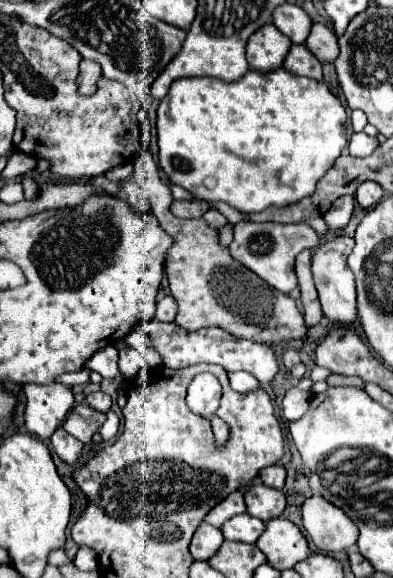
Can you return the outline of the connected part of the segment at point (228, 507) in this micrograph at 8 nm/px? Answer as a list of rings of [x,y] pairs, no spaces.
[[[237,490],[237,492],[233,492],[233,494],[229,494],[221,504],[217,504],[217,506],[205,516],[205,520],[207,520],[211,526],[221,528],[225,520],[229,520],[229,518],[233,518],[233,516],[237,516],[237,514],[241,514],[241,512],[245,512],[245,502],[243,502],[243,494]]]

